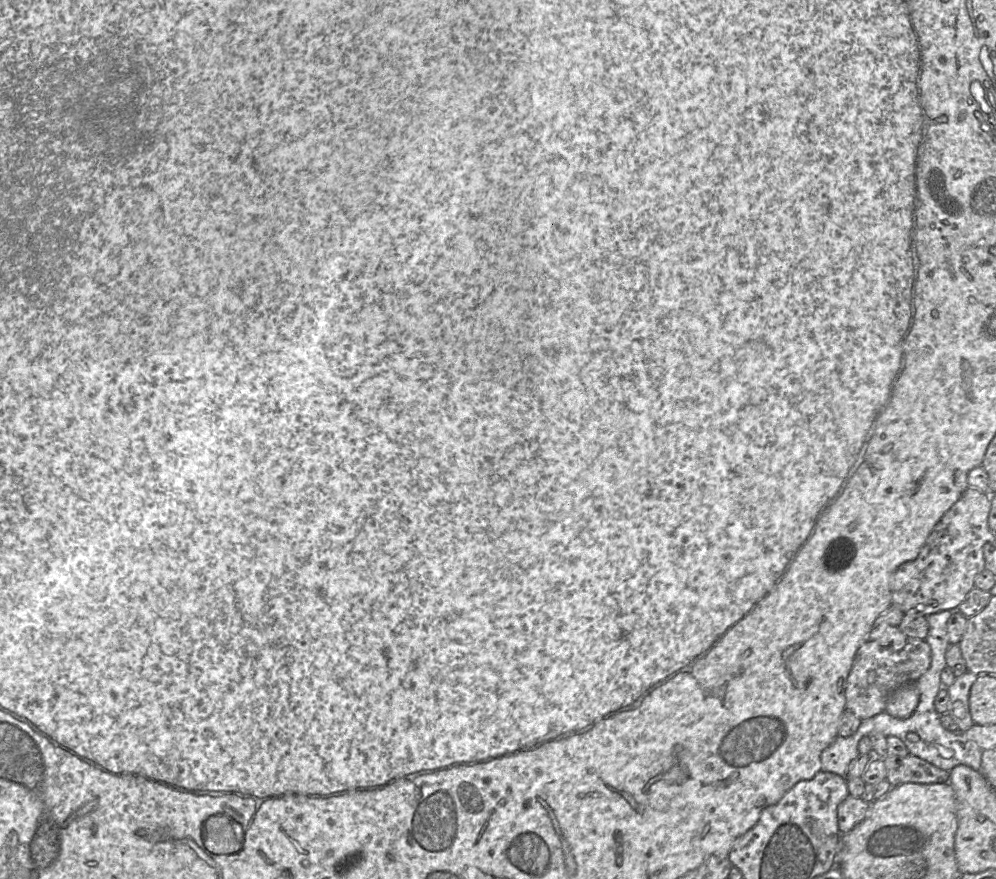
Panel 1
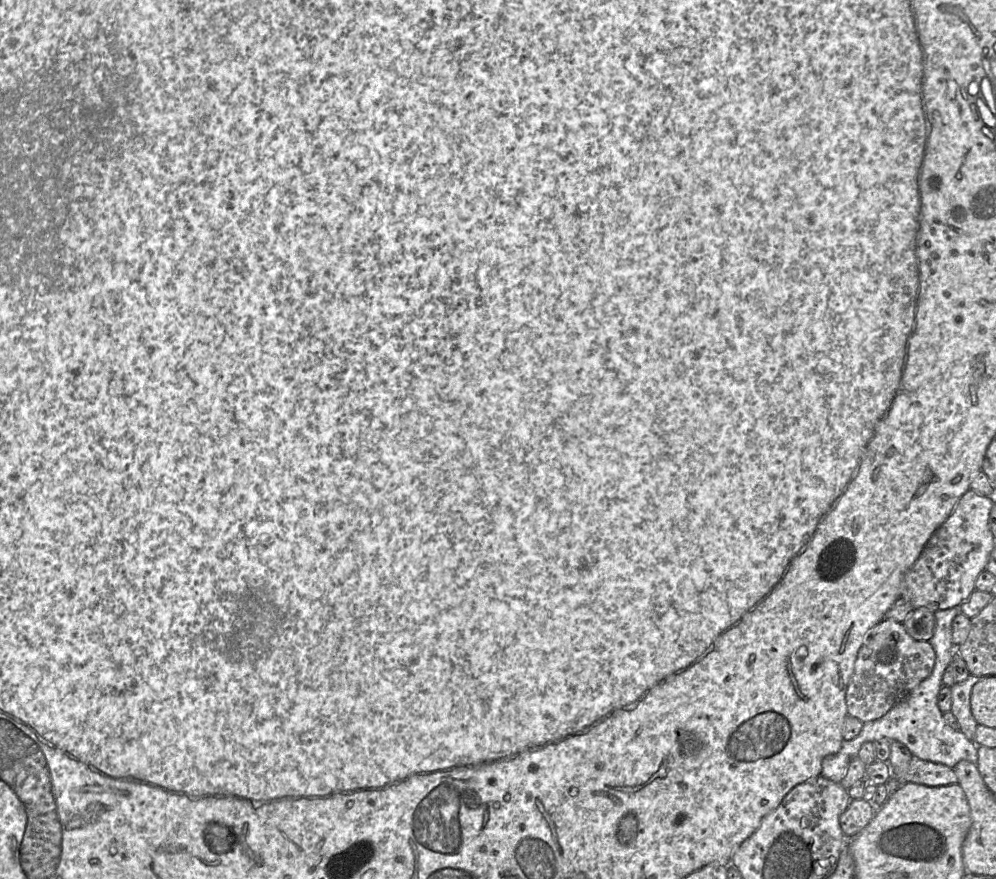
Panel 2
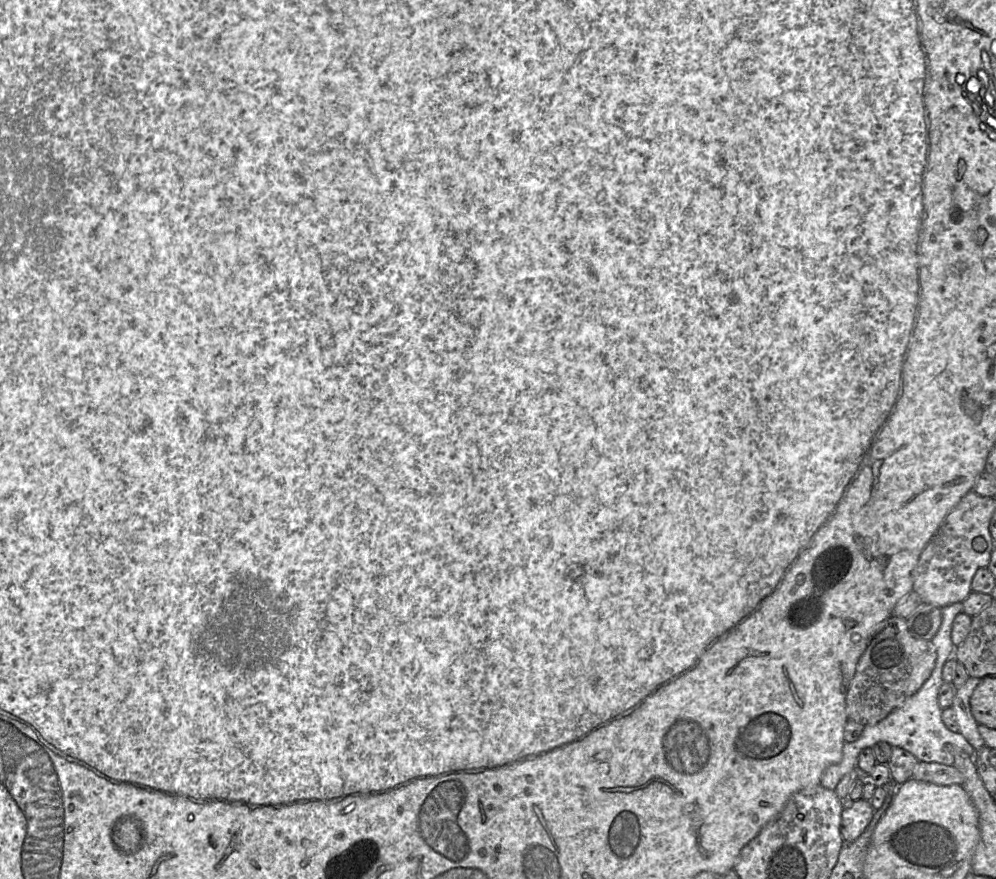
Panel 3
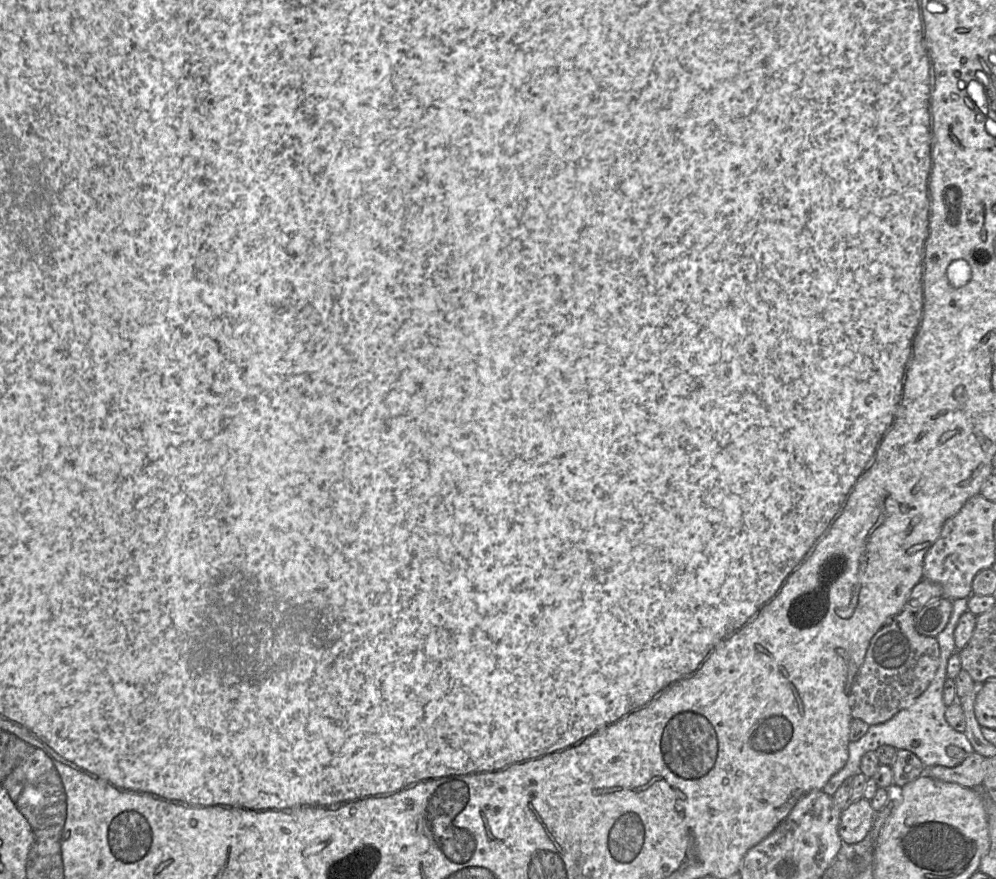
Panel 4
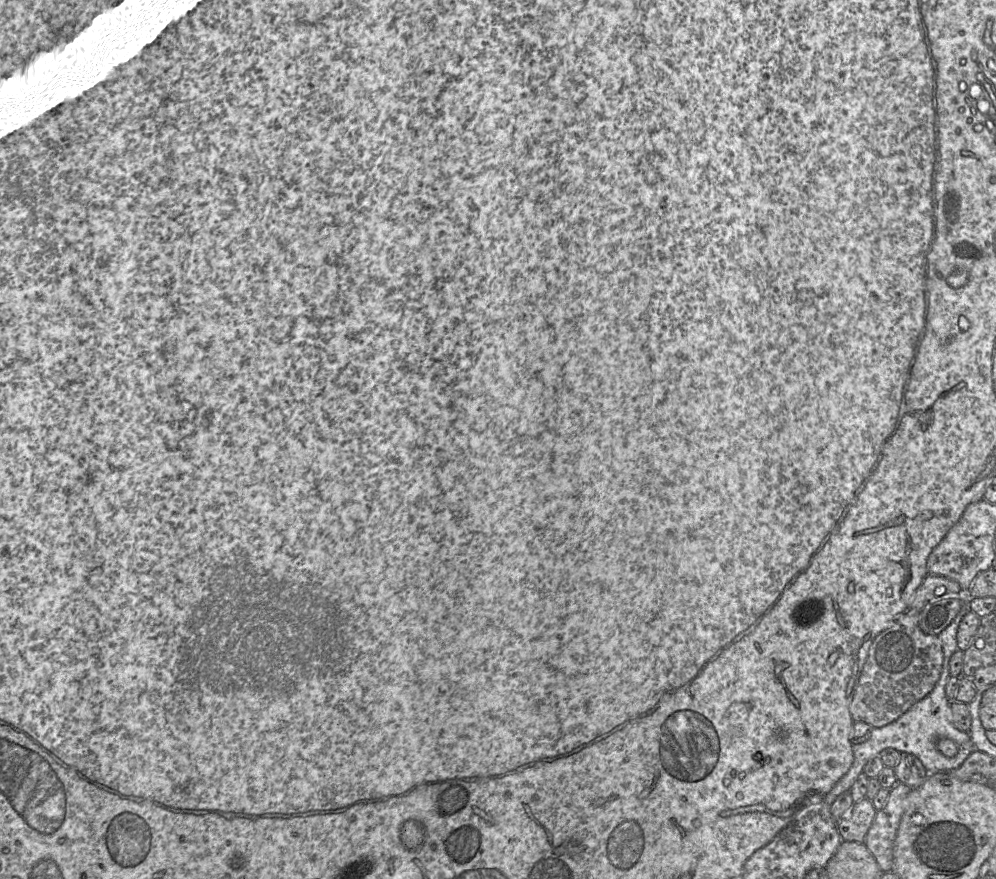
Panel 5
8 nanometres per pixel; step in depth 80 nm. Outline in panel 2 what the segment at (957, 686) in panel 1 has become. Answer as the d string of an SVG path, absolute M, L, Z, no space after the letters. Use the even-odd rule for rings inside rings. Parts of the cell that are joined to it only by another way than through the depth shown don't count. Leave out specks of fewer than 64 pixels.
M969 675L965 681L955 683L951 687L952 706L950 711L959 724L959 731L970 741L974 741L978 725L971 712L970 696L973 686L979 680L980 677Z

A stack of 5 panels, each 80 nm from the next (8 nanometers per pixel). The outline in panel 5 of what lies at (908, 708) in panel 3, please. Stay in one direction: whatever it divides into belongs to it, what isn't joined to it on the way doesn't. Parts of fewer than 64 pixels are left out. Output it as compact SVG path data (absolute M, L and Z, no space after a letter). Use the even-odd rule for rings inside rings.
M964 593L964 601L960 612L951 624L938 635L942 645L943 664L940 678L933 690L895 721L883 727L874 727L868 740L860 744L852 744L854 754L853 764L849 771L834 785L831 791L825 795L824 799L826 803L831 805L840 794L849 791L857 777L862 773L867 761L872 757L880 756L880 752L886 748L893 748L898 750L900 753L909 753L914 755L923 764L928 772L928 775L939 772L949 772L957 769L971 753L977 751L970 740L970 733L961 732L954 726L951 701L947 698L945 693L946 684L951 677L949 675L949 660L952 654L958 649L958 627L968 611L971 611L971 609L968 606L968 596ZM943 738L951 739L957 744L959 750L956 756L948 758L937 749L936 744L938 740Z

